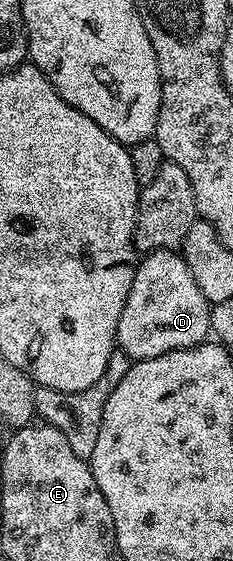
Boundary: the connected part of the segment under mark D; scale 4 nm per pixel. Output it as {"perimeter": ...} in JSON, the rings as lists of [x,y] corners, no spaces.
{"perimeter":[[[176,250],[151,251],[138,262],[137,272],[131,281],[131,293],[127,293],[127,305],[117,326],[117,347],[128,353],[130,360],[159,357],[168,351],[178,351],[184,347],[197,347],[210,338],[209,312],[210,303],[199,293],[191,269],[187,269],[184,258]]]}

